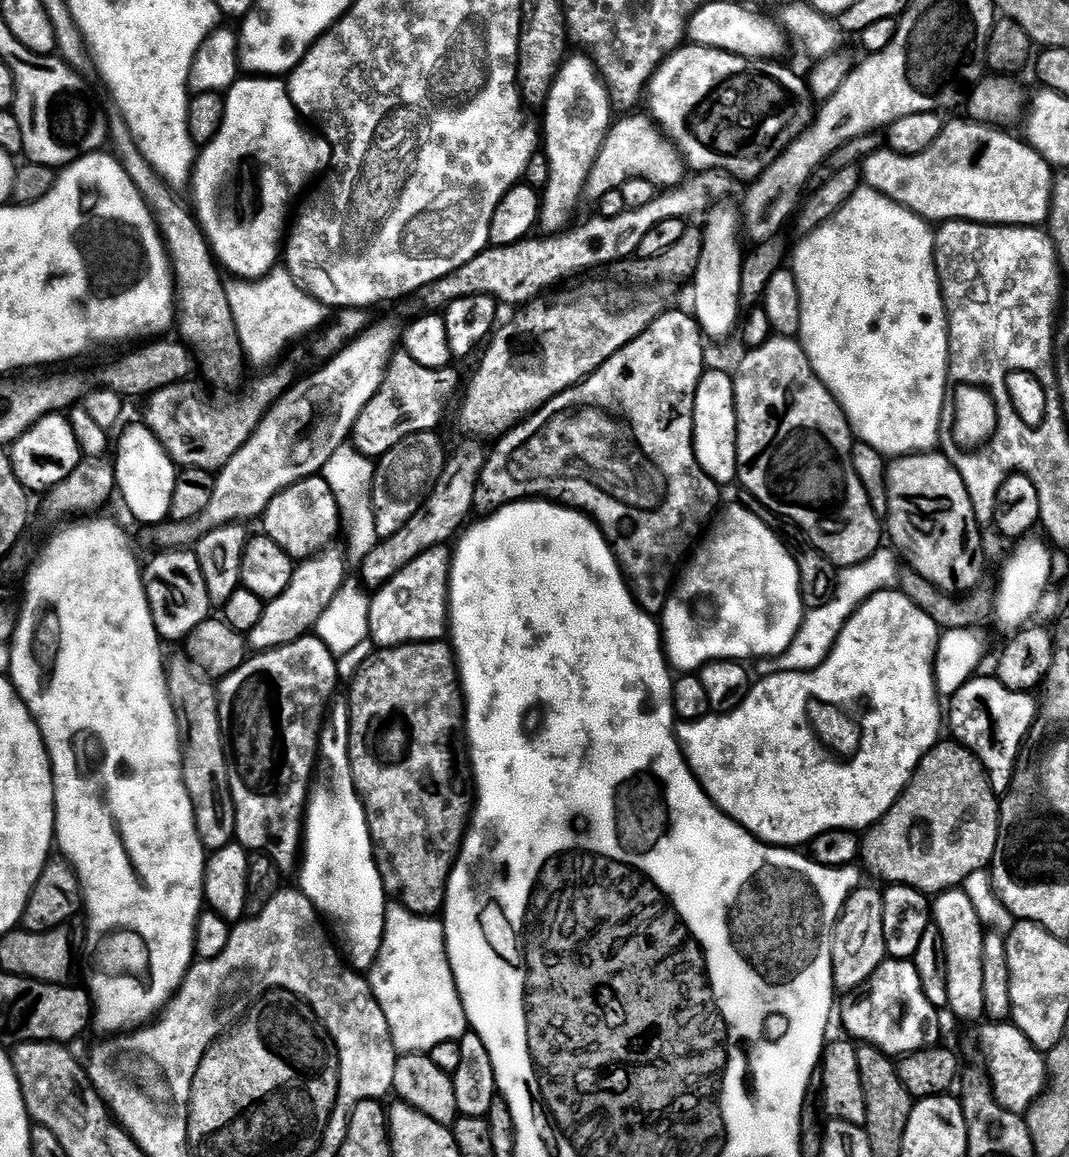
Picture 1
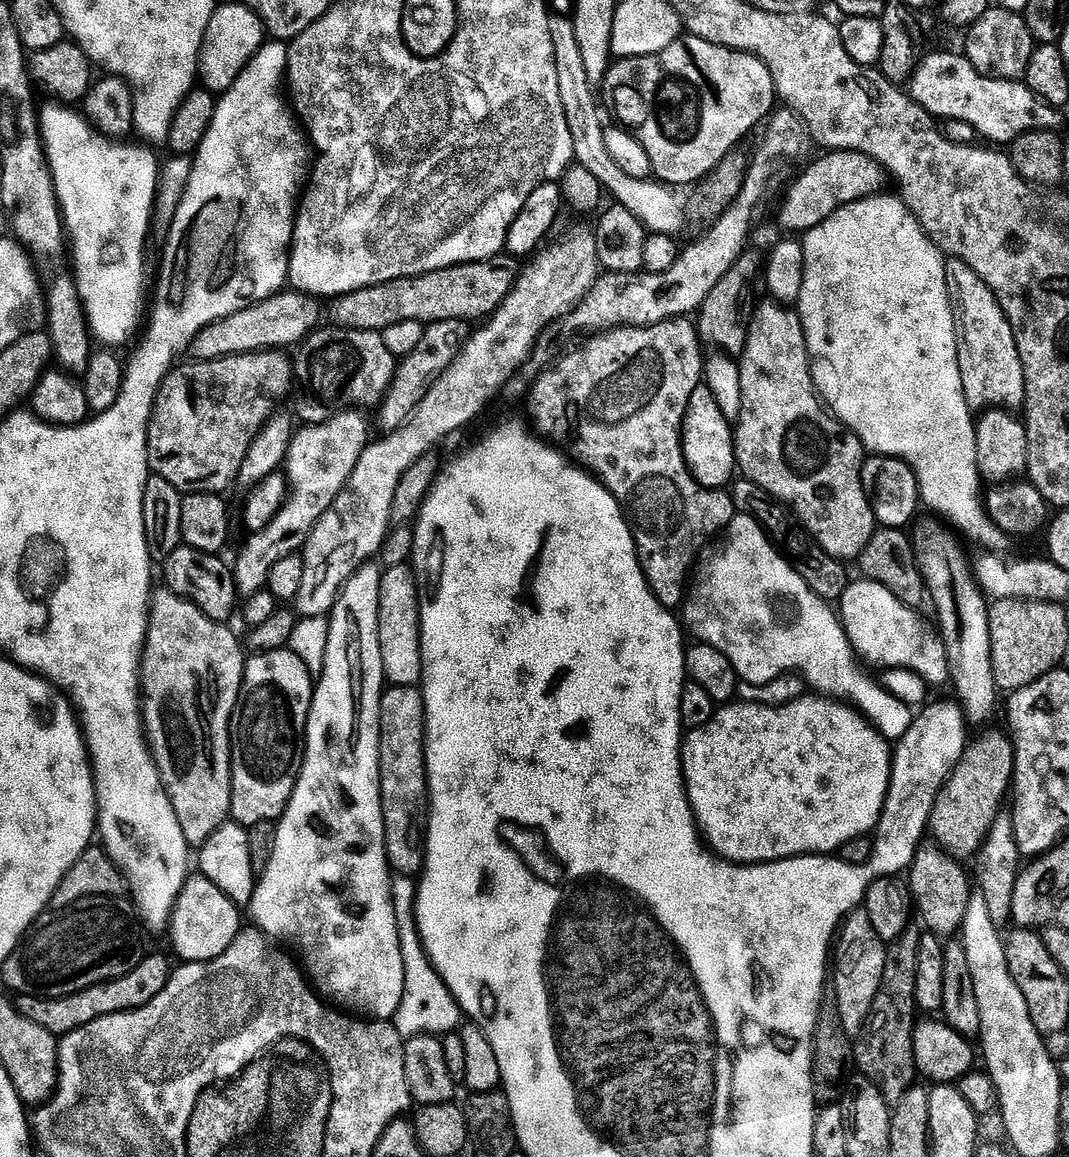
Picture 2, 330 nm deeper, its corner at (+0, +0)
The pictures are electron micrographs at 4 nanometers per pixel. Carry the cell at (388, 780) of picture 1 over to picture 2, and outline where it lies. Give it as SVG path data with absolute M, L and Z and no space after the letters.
M392 686L381 698L381 732L378 789L385 820L388 863L396 870L423 869L422 825L428 803L428 767L424 761L424 702L412 700L412 688L404 692Z

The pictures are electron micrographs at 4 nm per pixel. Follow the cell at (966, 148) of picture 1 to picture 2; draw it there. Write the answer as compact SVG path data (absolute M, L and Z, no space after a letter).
M832 150L824 155L828 156L814 161L783 193L779 201L781 204L778 224L785 233L803 234L826 222L826 218L833 216L840 208L850 206L868 196L881 195L883 188L880 187L883 186L884 180L886 181L886 173L878 162L857 152Z

